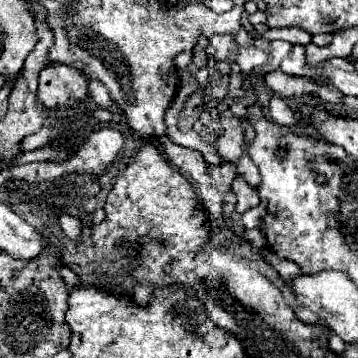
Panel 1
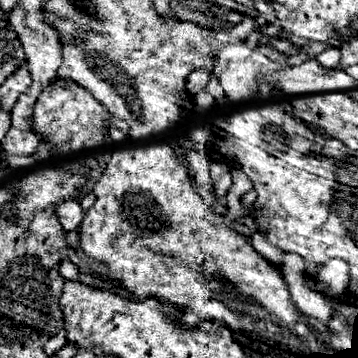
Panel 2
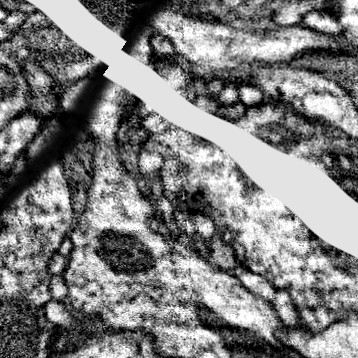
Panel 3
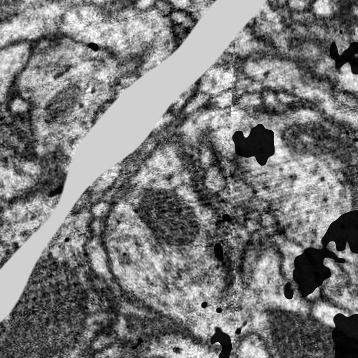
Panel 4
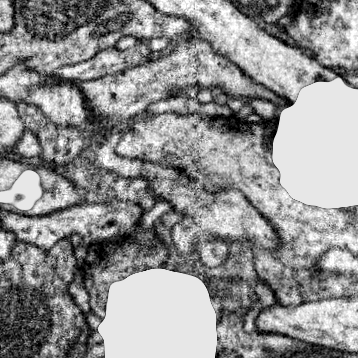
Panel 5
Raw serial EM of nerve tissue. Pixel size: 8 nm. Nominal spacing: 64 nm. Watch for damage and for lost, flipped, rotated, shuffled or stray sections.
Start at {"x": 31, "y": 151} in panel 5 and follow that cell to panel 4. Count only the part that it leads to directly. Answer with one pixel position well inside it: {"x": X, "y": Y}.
{"x": 19, "y": 107}

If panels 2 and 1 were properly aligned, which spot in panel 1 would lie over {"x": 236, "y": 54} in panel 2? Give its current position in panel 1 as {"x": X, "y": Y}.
{"x": 229, "y": 37}

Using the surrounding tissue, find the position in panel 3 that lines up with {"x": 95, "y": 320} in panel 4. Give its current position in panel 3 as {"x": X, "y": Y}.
{"x": 47, "y": 344}

